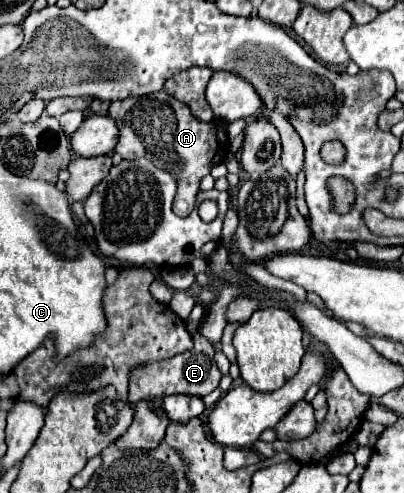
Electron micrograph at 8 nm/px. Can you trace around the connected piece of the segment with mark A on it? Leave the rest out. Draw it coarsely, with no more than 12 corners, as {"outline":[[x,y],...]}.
{"outline":[[166,90],[116,100],[116,152],[178,176],[174,214],[228,156],[226,124]]}

